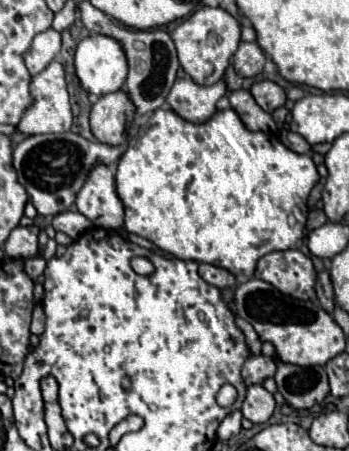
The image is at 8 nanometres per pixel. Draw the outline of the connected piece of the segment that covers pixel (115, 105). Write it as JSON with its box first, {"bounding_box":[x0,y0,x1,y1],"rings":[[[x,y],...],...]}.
{"bounding_box":[91,90,133,146],"rings":[[[123,90],[101,96],[91,108],[91,132],[101,144],[119,146],[125,140],[127,118],[133,118],[133,104]]]}

